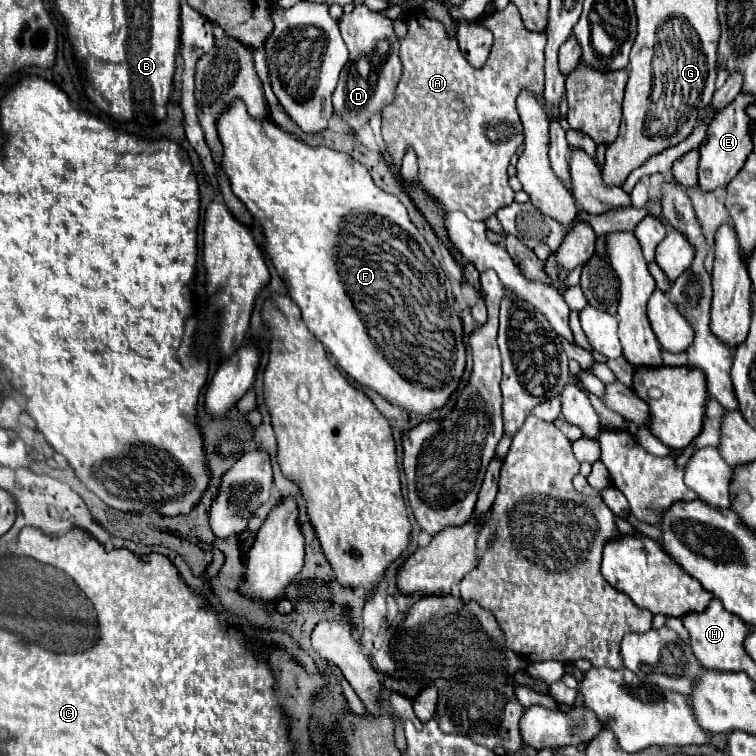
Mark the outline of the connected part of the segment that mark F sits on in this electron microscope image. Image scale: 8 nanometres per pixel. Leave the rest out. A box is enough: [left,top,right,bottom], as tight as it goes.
[216,98,466,414]

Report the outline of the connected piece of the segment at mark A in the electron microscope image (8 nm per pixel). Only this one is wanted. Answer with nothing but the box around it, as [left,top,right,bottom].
[382,2,546,220]

